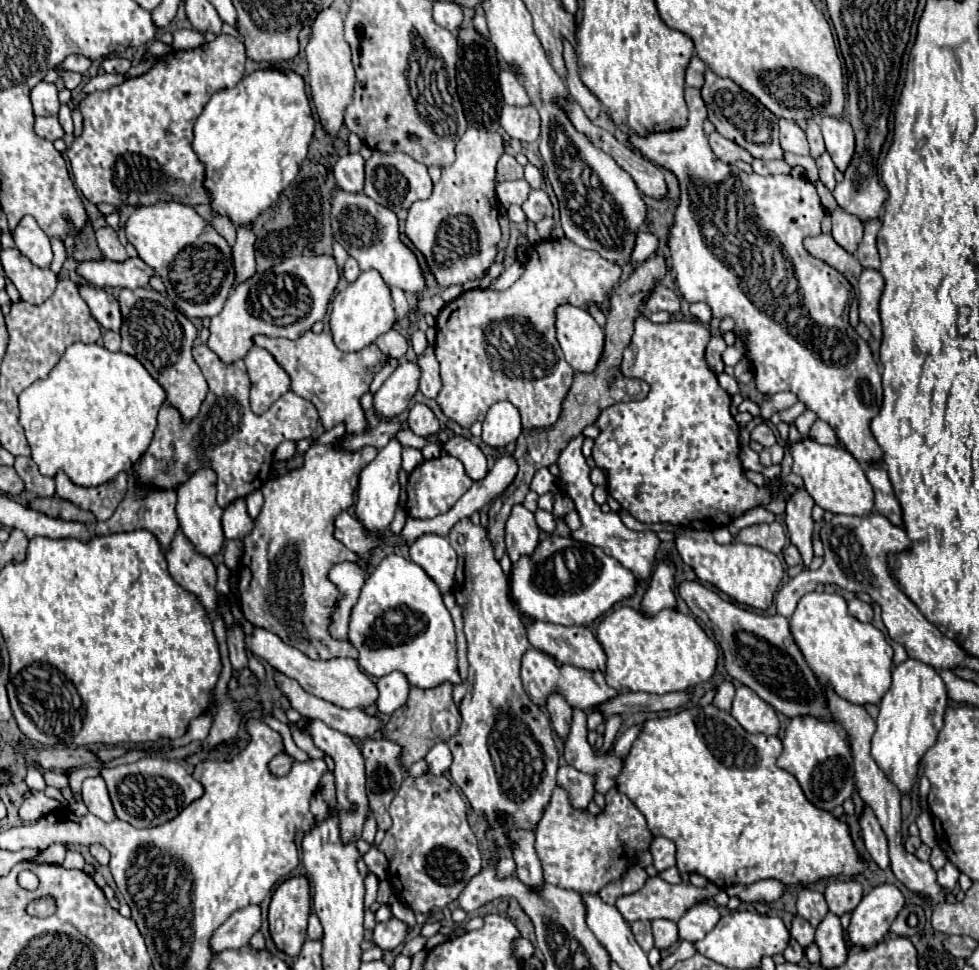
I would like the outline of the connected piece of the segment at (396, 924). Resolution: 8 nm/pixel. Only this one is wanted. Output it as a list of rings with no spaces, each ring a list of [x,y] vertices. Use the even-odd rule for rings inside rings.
[[[390,918],[388,922],[376,924],[374,928],[374,944],[384,950],[394,950],[398,944],[406,940],[406,936],[408,936],[408,924],[398,918]]]

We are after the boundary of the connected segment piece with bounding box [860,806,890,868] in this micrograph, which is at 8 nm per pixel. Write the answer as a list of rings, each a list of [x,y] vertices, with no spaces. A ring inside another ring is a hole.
[[[864,806],[862,814],[860,814],[860,826],[862,826],[864,844],[866,844],[872,860],[880,868],[888,868],[888,864],[890,864],[890,860],[888,860],[888,838],[884,834],[882,826],[878,824],[878,818],[874,816],[870,806]]]

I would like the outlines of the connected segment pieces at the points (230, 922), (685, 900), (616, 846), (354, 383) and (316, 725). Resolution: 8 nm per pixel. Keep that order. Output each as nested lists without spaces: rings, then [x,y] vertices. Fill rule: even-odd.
[[[244,906],[236,910],[222,926],[218,926],[210,938],[212,954],[226,948],[242,948],[250,944],[252,934],[260,928],[260,906]]]
[[[656,876],[656,878],[648,878],[648,882],[644,884],[642,890],[618,898],[616,908],[620,910],[624,920],[630,924],[636,920],[656,920],[656,918],[666,918],[666,920],[678,922],[692,906],[696,906],[698,902],[704,902],[704,900],[712,900],[718,892],[720,892],[720,888],[714,886],[712,882],[708,882],[704,888],[698,888],[692,884],[668,884]]]
[[[556,786],[534,834],[536,852],[544,868],[544,882],[582,894],[598,892],[606,884],[622,880],[626,872],[638,864],[640,856],[650,850],[654,840],[644,814],[620,794],[616,786],[606,792],[606,806],[596,816],[588,814],[584,808],[574,808],[568,790]]]
[[[312,330],[300,336],[298,340],[256,336],[254,344],[266,348],[276,358],[276,362],[286,370],[286,374],[292,380],[292,392],[310,400],[316,406],[324,432],[332,430],[340,422],[346,426],[348,434],[368,432],[368,418],[360,406],[358,396],[362,396],[370,388],[374,374],[378,374],[388,362],[388,356],[376,344],[370,344],[360,352],[348,354],[348,352],[340,352],[334,346],[332,334],[326,332],[316,334]]]
[[[310,720],[310,736],[314,736],[314,744],[324,750],[328,756],[332,756],[334,764],[336,764],[336,770],[334,770],[334,776],[336,776],[336,796],[338,796],[338,820],[340,820],[340,838],[342,842],[356,842],[362,838],[362,828],[364,828],[364,822],[366,822],[366,816],[368,816],[368,798],[366,798],[366,790],[364,790],[364,784],[366,784],[366,774],[364,774],[364,758],[362,758],[362,752],[360,748],[356,746],[356,742],[338,732],[338,730],[332,730],[330,726],[326,726],[324,722],[320,720]]]

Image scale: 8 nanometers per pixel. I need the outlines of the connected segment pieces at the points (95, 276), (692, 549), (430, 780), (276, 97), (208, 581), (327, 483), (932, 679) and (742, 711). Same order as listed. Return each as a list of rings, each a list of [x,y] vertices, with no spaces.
[[[108,258],[102,260],[84,260],[76,266],[76,274],[92,286],[98,288],[140,288],[148,286],[150,276],[154,274],[140,258],[128,258],[124,262],[114,262]]]
[[[678,528],[674,530],[674,536],[680,558],[684,560],[684,564],[694,568],[696,576],[702,582],[710,582],[712,586],[728,594],[732,600],[758,610],[768,610],[774,604],[774,596],[784,576],[782,562],[776,554],[758,546],[744,546],[742,542],[720,546],[716,544],[713,533],[708,530],[695,532],[690,528]]]
[[[426,772],[420,778],[406,776],[390,804],[392,826],[378,850],[388,858],[388,878],[396,896],[414,912],[430,912],[454,902],[472,876],[480,872],[476,836],[466,822],[466,806],[446,776]]]
[[[280,66],[258,68],[240,80],[234,88],[216,92],[194,124],[194,152],[206,166],[206,186],[212,194],[212,208],[226,214],[232,224],[248,224],[276,202],[280,192],[296,178],[314,138],[316,120],[306,94],[304,78]]]
[[[182,530],[176,532],[168,552],[168,570],[172,578],[184,586],[188,592],[196,594],[202,602],[202,606],[212,612],[216,608],[216,568],[214,562],[200,554],[194,544],[182,534]]]
[[[344,436],[330,444],[310,446],[300,468],[294,468],[278,476],[276,480],[268,480],[262,486],[264,506],[254,530],[244,538],[244,554],[238,566],[240,606],[246,620],[250,620],[258,628],[274,632],[282,642],[292,644],[312,660],[332,660],[340,656],[358,658],[358,650],[350,644],[350,640],[336,640],[330,634],[332,616],[344,594],[328,580],[328,572],[340,562],[360,562],[360,556],[356,552],[348,550],[340,540],[336,540],[334,522],[340,512],[348,510],[354,504],[358,474],[370,460],[374,460],[378,448],[364,446],[360,450],[348,450],[342,446],[342,442]]]
[[[908,658],[902,664],[894,666],[892,686],[880,700],[880,714],[876,718],[878,728],[872,736],[872,758],[898,786],[898,790],[912,788],[922,754],[936,742],[936,734],[940,732],[940,726],[944,722],[946,706],[946,686],[932,666],[916,658]]]
[[[740,686],[734,696],[732,704],[732,716],[738,720],[738,724],[750,732],[750,734],[778,734],[780,722],[776,710],[764,702],[754,690]]]

